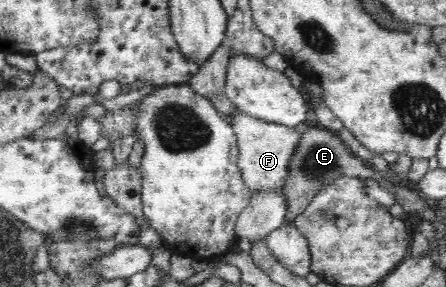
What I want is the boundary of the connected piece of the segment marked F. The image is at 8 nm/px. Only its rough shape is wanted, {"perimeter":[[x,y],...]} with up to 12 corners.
{"perimeter":[[233,102],[236,165],[252,195],[282,191],[302,140]]}

